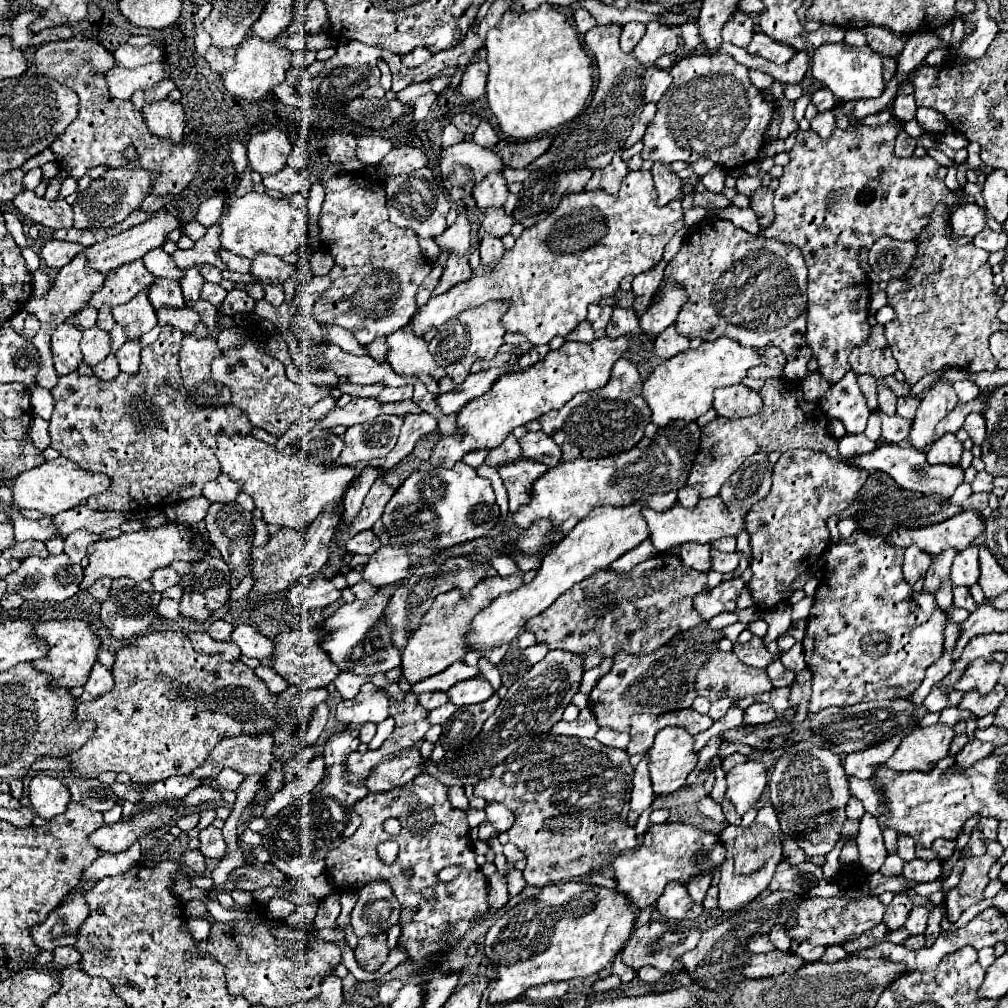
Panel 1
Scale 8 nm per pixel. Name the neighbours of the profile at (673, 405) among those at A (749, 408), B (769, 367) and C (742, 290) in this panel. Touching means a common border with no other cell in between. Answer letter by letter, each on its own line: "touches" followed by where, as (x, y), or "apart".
A: touches (721, 387)
B: touches (755, 366)
C: touches (732, 338)

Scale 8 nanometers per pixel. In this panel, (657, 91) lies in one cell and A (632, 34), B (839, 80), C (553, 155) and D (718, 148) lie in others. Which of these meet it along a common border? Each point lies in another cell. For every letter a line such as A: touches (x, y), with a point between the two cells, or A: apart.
A: apart
B: apart
C: touches (643, 86)
D: touches (668, 86)

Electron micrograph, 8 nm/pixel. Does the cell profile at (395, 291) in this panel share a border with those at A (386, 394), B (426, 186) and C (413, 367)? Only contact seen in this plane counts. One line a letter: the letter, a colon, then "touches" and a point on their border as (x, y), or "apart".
A: apart
B: touches (389, 217)
C: touches (397, 329)

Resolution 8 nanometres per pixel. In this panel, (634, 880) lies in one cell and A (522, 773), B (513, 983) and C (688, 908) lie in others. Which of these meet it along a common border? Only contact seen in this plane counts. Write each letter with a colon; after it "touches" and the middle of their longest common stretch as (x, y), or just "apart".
A: touches (622, 852)
B: touches (627, 898)
C: touches (666, 886)

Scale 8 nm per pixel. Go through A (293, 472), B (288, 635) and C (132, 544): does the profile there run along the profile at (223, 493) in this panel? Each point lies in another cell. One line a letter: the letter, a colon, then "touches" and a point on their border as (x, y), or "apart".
A: touches (233, 480)
B: apart
C: apart

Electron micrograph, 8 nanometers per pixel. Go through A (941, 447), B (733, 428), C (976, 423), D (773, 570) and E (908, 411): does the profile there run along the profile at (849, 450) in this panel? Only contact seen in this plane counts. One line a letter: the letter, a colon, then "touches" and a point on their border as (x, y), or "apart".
A: apart
B: touches (836, 448)
C: apart
D: touches (844, 460)
E: apart

